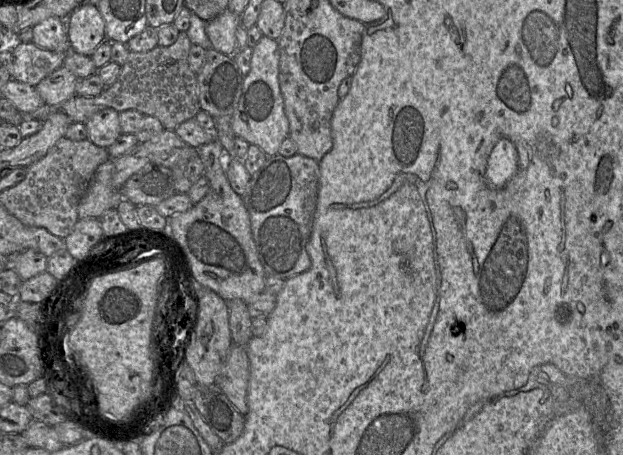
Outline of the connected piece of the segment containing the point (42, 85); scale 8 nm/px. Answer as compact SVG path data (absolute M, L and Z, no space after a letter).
M61 66L39 82L35 88L45 104L57 105L75 95L78 79L82 78Z

